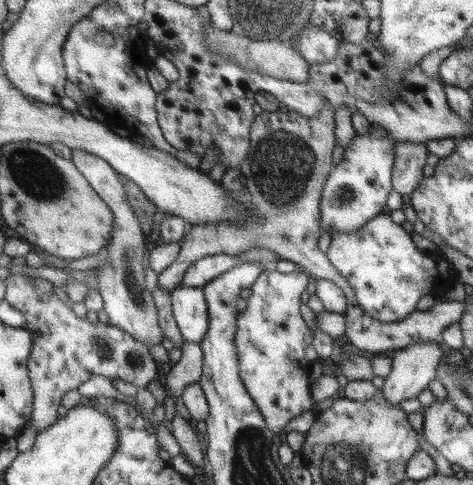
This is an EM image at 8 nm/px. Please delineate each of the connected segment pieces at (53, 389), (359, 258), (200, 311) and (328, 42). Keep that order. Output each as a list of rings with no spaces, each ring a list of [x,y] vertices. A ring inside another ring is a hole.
[[[10,273],[5,283],[7,286],[5,296],[8,304],[22,312],[26,321],[24,327],[32,335],[33,343],[29,350],[27,369],[33,386],[33,413],[28,424],[32,424],[37,432],[47,430],[59,419],[57,412],[62,396],[69,390],[76,390],[82,382],[86,382],[92,376],[101,374],[110,380],[124,380],[138,389],[147,387],[149,382],[158,378],[160,363],[152,358],[149,347],[126,334],[121,328],[101,321],[93,324],[87,318],[79,318],[68,308],[68,304],[64,300],[60,300],[56,294],[39,294],[35,284],[21,274]]]
[[[384,214],[375,216],[362,228],[350,234],[332,235],[331,246],[326,253],[336,270],[353,286],[356,302],[366,311],[366,314],[382,322],[396,322],[416,311],[418,301],[435,290],[436,276],[440,274],[440,270],[446,268],[452,270],[452,264],[445,258],[420,252],[412,241],[412,233],[408,233],[402,225],[396,224],[391,216]]]
[[[178,286],[171,290],[173,315],[186,341],[200,344],[207,333],[208,311],[203,287]]]
[[[301,29],[296,50],[311,64],[328,64],[338,56],[340,41],[324,29]]]

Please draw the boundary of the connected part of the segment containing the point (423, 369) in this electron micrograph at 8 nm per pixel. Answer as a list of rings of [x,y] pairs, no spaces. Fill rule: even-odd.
[[[417,342],[395,351],[390,373],[384,379],[381,394],[392,406],[416,398],[429,382],[436,379],[436,370],[444,353],[438,342]]]

